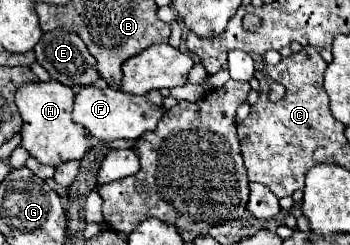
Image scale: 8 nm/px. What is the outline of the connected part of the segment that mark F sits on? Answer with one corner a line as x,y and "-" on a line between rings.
83,87
75,95
73,107
73,123
83,125
91,131
93,137
103,141
115,139
139,139
145,131
153,131
159,119
165,115
163,97
157,91
149,91
147,95
131,95
123,91
115,91
111,87

